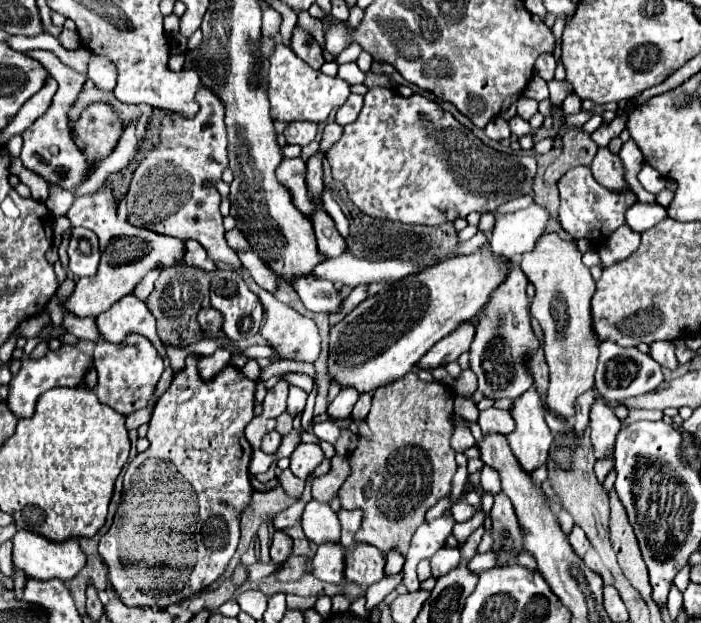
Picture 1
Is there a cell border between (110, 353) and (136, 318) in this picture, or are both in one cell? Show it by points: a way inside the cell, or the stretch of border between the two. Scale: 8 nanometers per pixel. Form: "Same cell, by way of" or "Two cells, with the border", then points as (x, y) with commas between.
Two cells, with the border (102, 341), (121, 344), (127, 336), (133, 334), (146, 336), (149, 340), (152, 340), (155, 348), (163, 357), (165, 369)

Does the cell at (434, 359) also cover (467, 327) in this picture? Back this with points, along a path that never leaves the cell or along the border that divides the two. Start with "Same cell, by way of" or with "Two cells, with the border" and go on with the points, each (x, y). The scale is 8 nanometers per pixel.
Same cell, by way of (451, 346)

